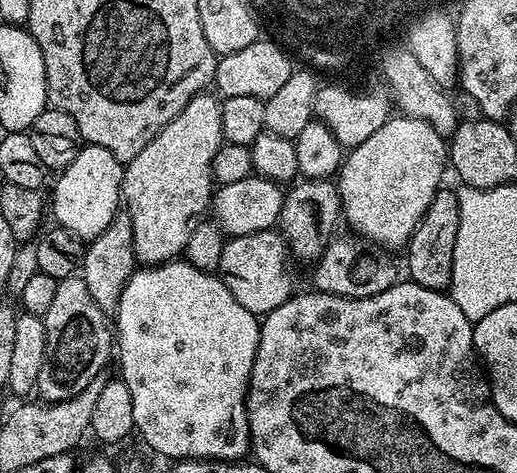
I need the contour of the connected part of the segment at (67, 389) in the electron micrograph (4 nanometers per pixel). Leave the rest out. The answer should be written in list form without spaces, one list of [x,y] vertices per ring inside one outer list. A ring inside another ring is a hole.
[[[78,274],[59,280],[49,313],[41,318],[45,325],[47,359],[41,365],[37,395],[48,403],[65,401],[81,393],[81,389],[85,389],[93,377],[104,374],[103,366],[107,358],[113,355],[113,331],[108,316],[97,305],[97,301],[93,301],[85,281]]]

